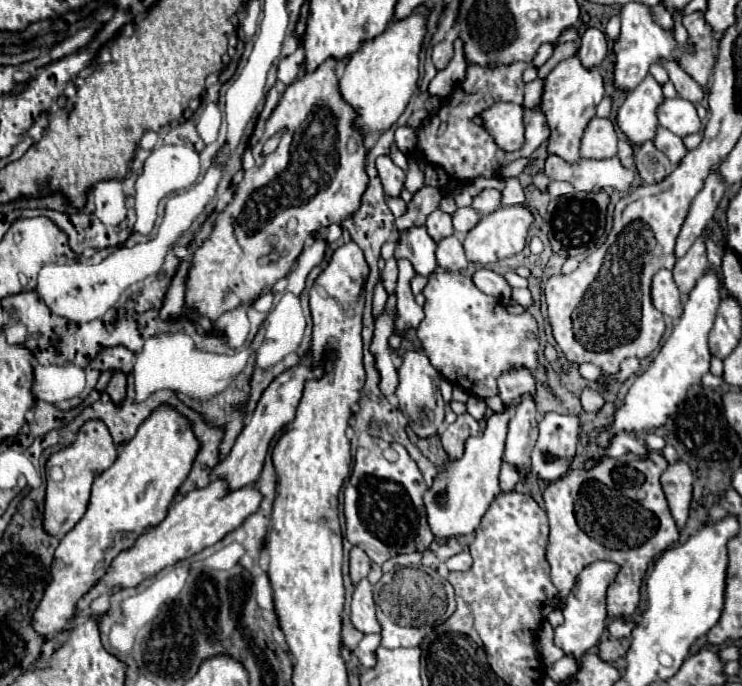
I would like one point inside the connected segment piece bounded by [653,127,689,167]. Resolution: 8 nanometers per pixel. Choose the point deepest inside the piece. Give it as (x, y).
(669, 143)

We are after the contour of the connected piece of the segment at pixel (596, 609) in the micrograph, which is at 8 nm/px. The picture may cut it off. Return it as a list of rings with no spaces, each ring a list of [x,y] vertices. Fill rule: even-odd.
[[[597,561],[579,573],[577,583],[573,587],[573,597],[571,597],[571,601],[567,601],[567,605],[563,609],[565,621],[555,627],[555,637],[553,637],[553,643],[557,647],[561,647],[565,655],[573,655],[573,657],[583,655],[593,645],[597,645],[597,641],[605,629],[605,619],[607,619],[605,589],[609,587],[609,581],[613,581],[617,571],[619,571],[617,565],[613,565],[611,561]]]

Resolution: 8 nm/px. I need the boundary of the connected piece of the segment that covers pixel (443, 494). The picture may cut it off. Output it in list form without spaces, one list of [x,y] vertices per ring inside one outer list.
[[[509,409],[505,413],[493,413],[485,419],[483,435],[469,437],[465,443],[463,459],[447,461],[447,469],[439,473],[433,487],[425,493],[425,507],[429,525],[435,537],[447,539],[451,535],[469,535],[481,523],[481,517],[489,509],[499,489],[499,469],[503,463],[503,447],[509,423]]]

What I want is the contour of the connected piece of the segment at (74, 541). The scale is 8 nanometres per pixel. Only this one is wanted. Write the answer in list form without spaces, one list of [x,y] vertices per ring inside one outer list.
[[[159,405],[137,429],[135,437],[127,441],[119,449],[119,455],[115,463],[97,475],[93,481],[93,491],[91,491],[91,501],[81,517],[81,521],[61,539],[59,547],[55,549],[55,559],[53,559],[53,569],[51,569],[51,583],[45,589],[45,595],[37,607],[37,613],[33,617],[33,625],[37,625],[39,633],[45,633],[45,639],[51,639],[53,635],[61,633],[69,621],[75,615],[75,605],[77,601],[107,573],[111,561],[125,549],[131,549],[137,537],[147,531],[149,527],[155,527],[167,517],[169,505],[175,499],[177,489],[181,483],[187,479],[191,465],[195,461],[195,455],[199,451],[199,439],[195,437],[191,429],[191,421],[177,413],[171,405]]]

